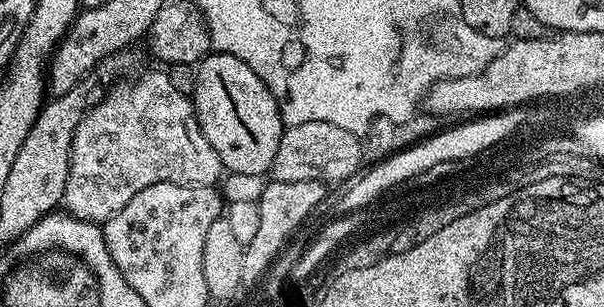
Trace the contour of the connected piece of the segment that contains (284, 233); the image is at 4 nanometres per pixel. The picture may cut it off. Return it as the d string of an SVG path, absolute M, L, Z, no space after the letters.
M305 179L304 181L273 181L273 183L280 187L278 195L268 195L270 193L269 186L263 186L262 195L264 196L264 201L257 202L260 225L256 229L254 236L252 236L252 241L248 241L244 245L244 277L242 281L246 285L254 285L261 280L258 278L269 269L270 262L281 253L282 246L290 239L290 234L314 210L317 212L323 206L324 200L328 195L327 184L320 181L312 181L311 179Z

